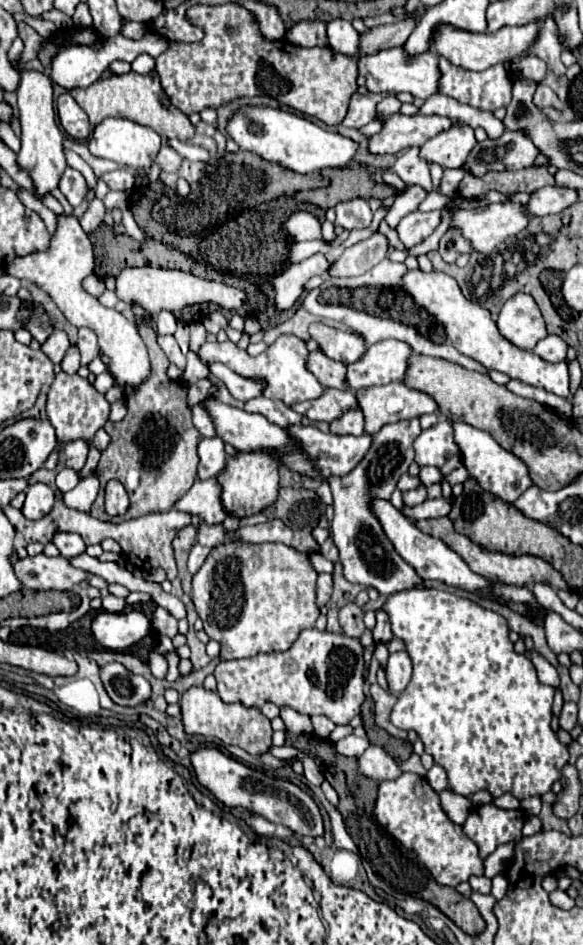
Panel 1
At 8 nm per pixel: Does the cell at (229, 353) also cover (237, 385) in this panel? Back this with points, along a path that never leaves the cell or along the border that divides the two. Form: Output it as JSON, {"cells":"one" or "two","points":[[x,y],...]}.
{"cells":"two","points":[[206,364],[212,361],[222,362],[233,372],[245,378],[264,378],[267,381],[267,388],[265,388],[263,395]]}

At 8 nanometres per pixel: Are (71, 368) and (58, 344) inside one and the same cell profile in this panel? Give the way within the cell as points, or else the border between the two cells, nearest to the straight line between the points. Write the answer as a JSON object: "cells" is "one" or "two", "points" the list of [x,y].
{"cells":"two","points":[[60,364],[63,361],[65,354],[67,354],[69,348],[72,346]]}

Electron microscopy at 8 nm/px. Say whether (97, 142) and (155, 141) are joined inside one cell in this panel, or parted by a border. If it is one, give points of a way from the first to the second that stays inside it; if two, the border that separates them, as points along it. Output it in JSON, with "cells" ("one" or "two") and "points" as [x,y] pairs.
{"cells":"one","points":[[102,141]]}

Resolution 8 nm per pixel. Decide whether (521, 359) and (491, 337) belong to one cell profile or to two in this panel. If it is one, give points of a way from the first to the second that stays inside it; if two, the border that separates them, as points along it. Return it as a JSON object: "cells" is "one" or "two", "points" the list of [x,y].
{"cells":"one","points":[[508,355]]}

